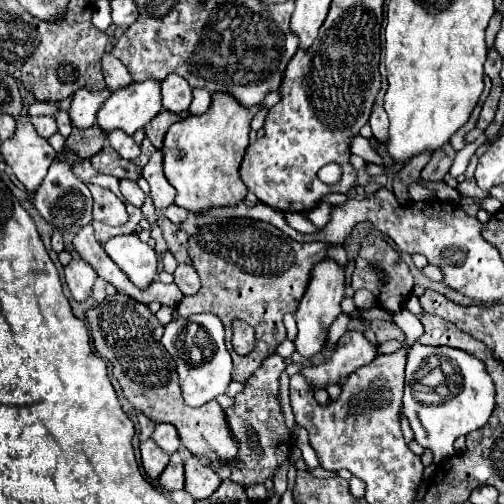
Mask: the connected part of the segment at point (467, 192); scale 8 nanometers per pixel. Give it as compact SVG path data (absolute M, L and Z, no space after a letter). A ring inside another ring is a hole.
M463 180L463 182L459 182L457 192L459 192L461 196L473 196L473 198L477 198L477 200L487 198L487 192L485 192L485 190L479 190L475 180Z

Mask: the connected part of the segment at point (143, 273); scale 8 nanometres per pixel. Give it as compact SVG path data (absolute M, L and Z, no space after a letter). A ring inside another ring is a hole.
M135 234L115 236L105 242L103 248L137 288L145 290L157 280L159 272L155 250L149 244L143 244Z

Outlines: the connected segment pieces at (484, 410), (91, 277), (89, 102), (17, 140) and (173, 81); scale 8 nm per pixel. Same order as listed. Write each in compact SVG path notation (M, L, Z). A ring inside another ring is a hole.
M419 342L409 348L403 416L415 432L415 440L433 452L435 464L455 454L453 442L459 436L467 436L469 432L483 428L493 412L493 406L495 388L481 360L457 348L423 346Z
M81 258L71 260L65 266L65 282L69 286L69 292L75 300L85 300L91 294L91 286L95 282L97 274L89 264L85 264Z
M81 88L73 94L73 102L71 102L71 110L69 110L69 116L71 116L71 122L85 130L89 126L95 124L97 120L97 108L101 108L101 104L111 96L109 88L103 88L99 92L91 92L87 88Z
M27 106L23 108L15 136L7 142L1 142L1 156L29 192L35 192L41 186L45 172L57 152L47 140L37 136L33 124L27 118Z
M169 74L161 82L161 96L163 96L163 106L177 114L189 110L189 104L193 100L191 86L177 74Z

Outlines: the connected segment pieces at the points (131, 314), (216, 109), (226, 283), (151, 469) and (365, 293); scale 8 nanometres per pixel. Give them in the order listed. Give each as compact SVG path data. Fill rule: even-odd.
M117 292L91 308L85 316L91 326L91 338L97 354L111 364L113 376L119 380L121 390L131 406L141 410L155 424L173 424L183 446L193 454L205 456L209 460L233 460L237 456L237 444L231 438L221 406L215 400L203 404L201 408L185 404L179 390L175 360L161 344L163 326L147 304L133 300L125 292Z
M213 94L213 102L203 116L189 116L169 128L163 142L165 176L177 190L175 204L199 216L213 206L237 206L247 196L247 186L239 178L239 164L249 146L249 124L253 110L243 108L227 94Z
M223 208L209 210L205 216L197 218L197 222L199 230L189 236L189 256L201 278L201 288L195 296L183 298L183 302L177 306L177 314L215 314L225 327L226 347L233 358L233 380L245 382L259 368L259 364L275 352L275 346L285 340L283 316L297 310L297 304L301 302L309 284L311 270L319 260L327 258L331 244L299 244L271 224L251 218L225 216ZM233 320L243 320L255 330L255 348L247 356L233 352Z
M153 440L141 442L141 464L149 478L153 478L153 480L159 478L159 474L167 466L167 462L169 462L169 456Z
M359 290L355 292L355 306L359 310L369 310L375 306L375 296L369 290Z

